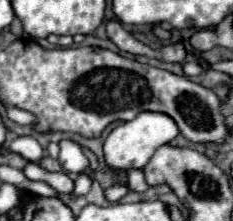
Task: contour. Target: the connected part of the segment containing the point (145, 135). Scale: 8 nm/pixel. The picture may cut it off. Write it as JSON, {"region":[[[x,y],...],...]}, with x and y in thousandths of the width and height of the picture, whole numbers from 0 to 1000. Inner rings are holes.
{"region":[[[605,507],[597,525],[579,525],[562,552],[528,552],[511,561],[451,633],[451,724],[476,760],[494,769],[554,769],[554,760],[614,760],[631,742],[631,724],[657,706],[657,688],[700,661],[725,652],[751,615],[768,606],[768,579],[751,561],[751,543],[700,507]]]}

